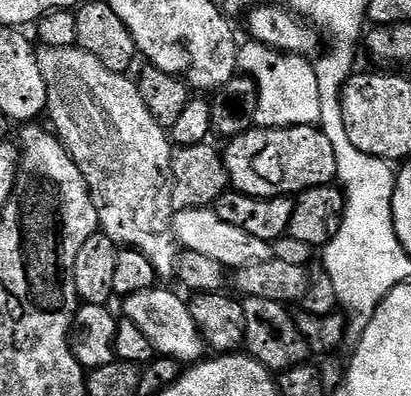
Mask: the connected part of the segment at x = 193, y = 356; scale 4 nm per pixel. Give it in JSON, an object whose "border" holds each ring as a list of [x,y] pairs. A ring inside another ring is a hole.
{"border":[[[156,285],[145,289],[141,293],[133,293],[126,296],[122,300],[122,314],[129,321],[133,321],[133,325],[137,325],[141,329],[141,333],[145,333],[145,337],[149,337],[149,341],[155,346],[156,352],[159,355],[168,355],[171,359],[178,359],[184,365],[194,365],[200,362],[205,355],[203,335],[199,332],[197,325],[193,321],[188,300],[186,298],[182,299],[179,295],[174,295],[171,291],[162,291],[161,287]]]}

